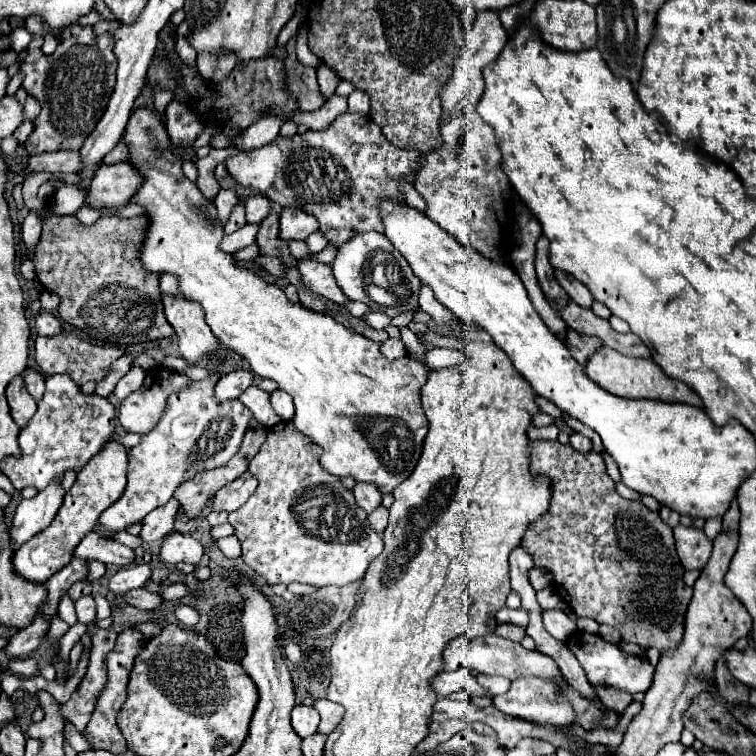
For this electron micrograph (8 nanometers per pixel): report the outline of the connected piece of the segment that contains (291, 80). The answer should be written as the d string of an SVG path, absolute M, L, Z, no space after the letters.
M295 36L287 42L289 56L285 58L285 70L287 74L287 86L297 96L301 110L317 110L321 104L325 104L325 96L319 92L319 84L315 82L315 68L303 66L295 56Z

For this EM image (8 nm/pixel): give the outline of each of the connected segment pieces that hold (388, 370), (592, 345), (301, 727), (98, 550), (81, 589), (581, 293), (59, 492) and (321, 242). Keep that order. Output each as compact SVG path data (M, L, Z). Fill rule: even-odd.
M137 108L133 110L123 134L123 140L131 148L129 162L145 176L145 184L133 198L135 204L145 206L145 214L149 216L149 228L141 246L143 266L149 272L179 276L179 294L203 306L205 322L217 340L243 356L257 376L275 380L281 390L291 394L295 400L293 424L303 436L321 448L319 462L327 472L339 478L351 476L355 482L373 482L383 494L393 492L393 488L409 478L409 474L415 470L421 458L423 440L429 432L429 422L421 410L419 394L427 380L425 366L409 356L401 360L387 360L379 352L379 342L347 330L331 316L307 310L301 304L291 304L279 286L265 284L251 270L235 266L233 256L217 248L225 232L217 220L215 204L207 202L195 182L183 174L181 160L169 148L169 136L161 120L163 118L155 112ZM183 272L195 274L195 282L191 282L187 274L183 280Z
M567 330L567 348L569 348L569 352L571 352L571 356L581 364L581 366L585 366L587 364L587 360L589 360L589 356L591 354L595 354L595 350L599 350L603 344L601 344L601 340L599 338L595 338L595 336L581 336L581 334L577 334L575 330Z
M297 704L293 708L293 714L291 714L291 724L293 724L293 730L301 736L301 738L307 738L311 734L317 732L317 724L319 724L319 714L313 706L305 706L305 704Z
M89 532L81 544L75 550L75 558L87 560L87 558L97 558L105 564L117 564L117 566L129 566L135 562L135 550L127 548L115 540L105 540L99 538L95 532Z
M75 582L73 586L71 586L71 590L69 590L69 598L75 602L75 600L79 600L81 596L87 596L87 594L91 594L91 584L87 584L87 582Z
M555 270L555 278L557 278L557 282L563 286L563 290L569 294L569 298L571 298L573 302L577 302L577 304L583 306L583 308L591 308L593 296L591 296L591 292L589 292L579 280L575 280L573 276L563 274L563 272L559 272L559 270Z
M61 480L61 482L53 482L53 486L41 490L35 498L23 500L17 506L17 512L13 518L11 544L15 548L19 548L27 540L31 540L35 534L45 530L51 524L51 520L55 518L57 510L61 508L63 496L65 496L65 490L63 490L63 480Z
M315 232L315 234L309 236L305 242L307 242L307 246L309 246L311 252L321 252L321 250L327 246L327 238L325 238L321 232Z

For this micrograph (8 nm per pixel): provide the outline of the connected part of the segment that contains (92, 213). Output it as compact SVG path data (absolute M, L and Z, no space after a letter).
M83 206L75 216L77 216L83 224L91 225L95 223L95 220L97 220L101 214L103 214L103 210L93 210L93 208L89 208L89 206Z

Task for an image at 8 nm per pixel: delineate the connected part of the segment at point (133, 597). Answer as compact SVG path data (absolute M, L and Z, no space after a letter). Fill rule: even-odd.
M137 588L137 590L129 590L125 594L125 600L129 604L133 604L135 608L141 608L141 610L147 610L147 612L159 612L163 602L161 602L161 596L155 594L155 592L149 592L145 588Z

